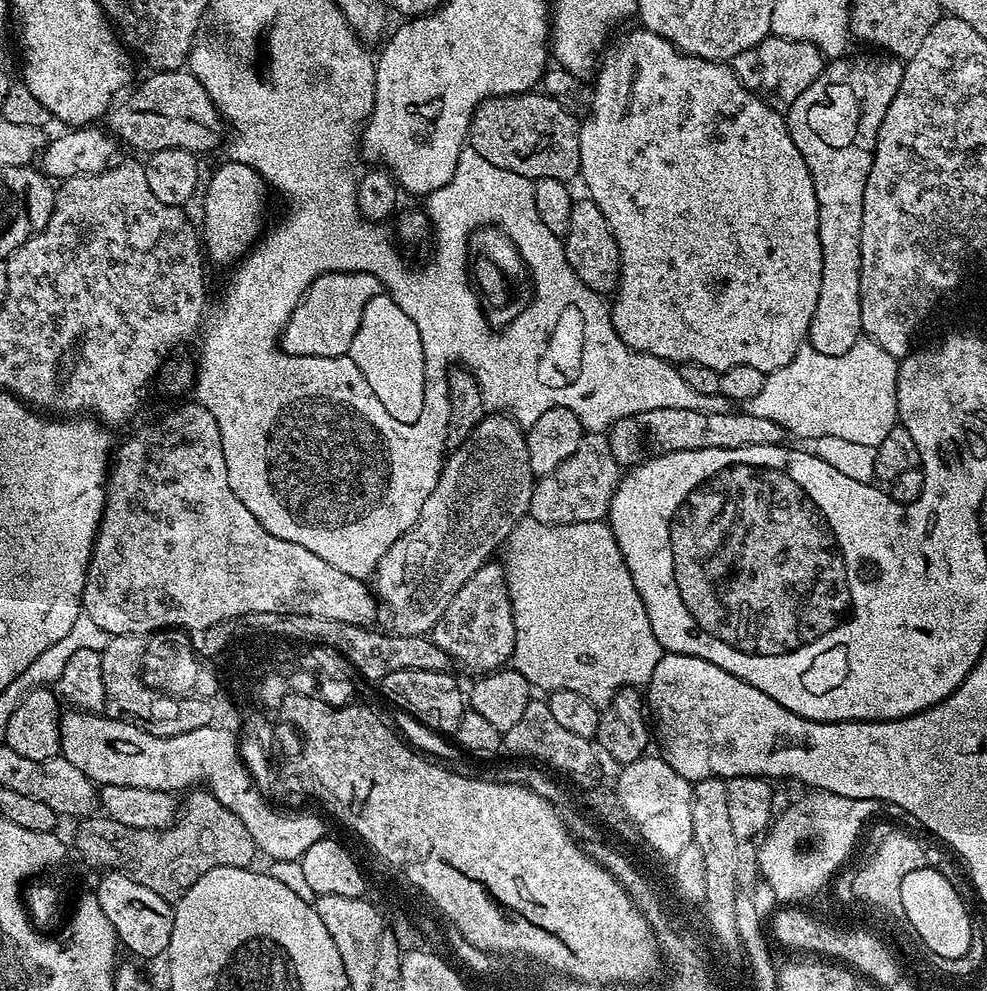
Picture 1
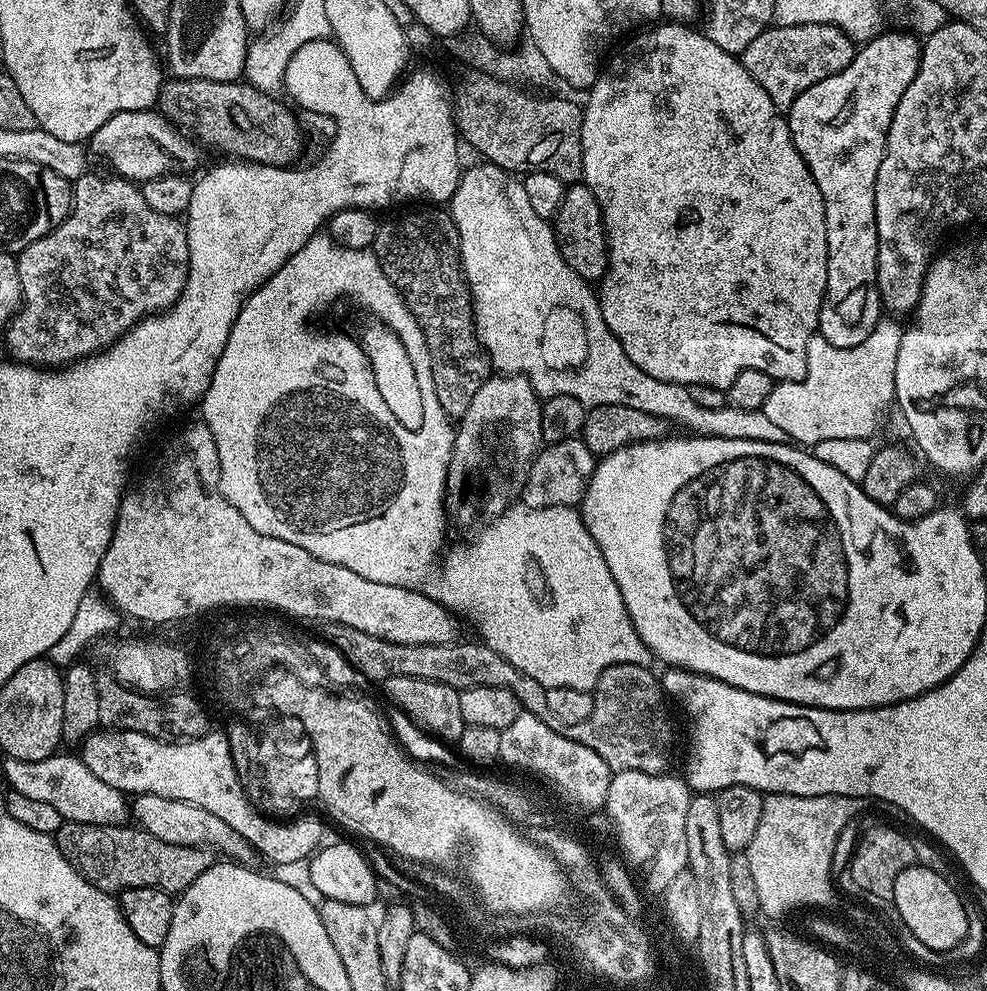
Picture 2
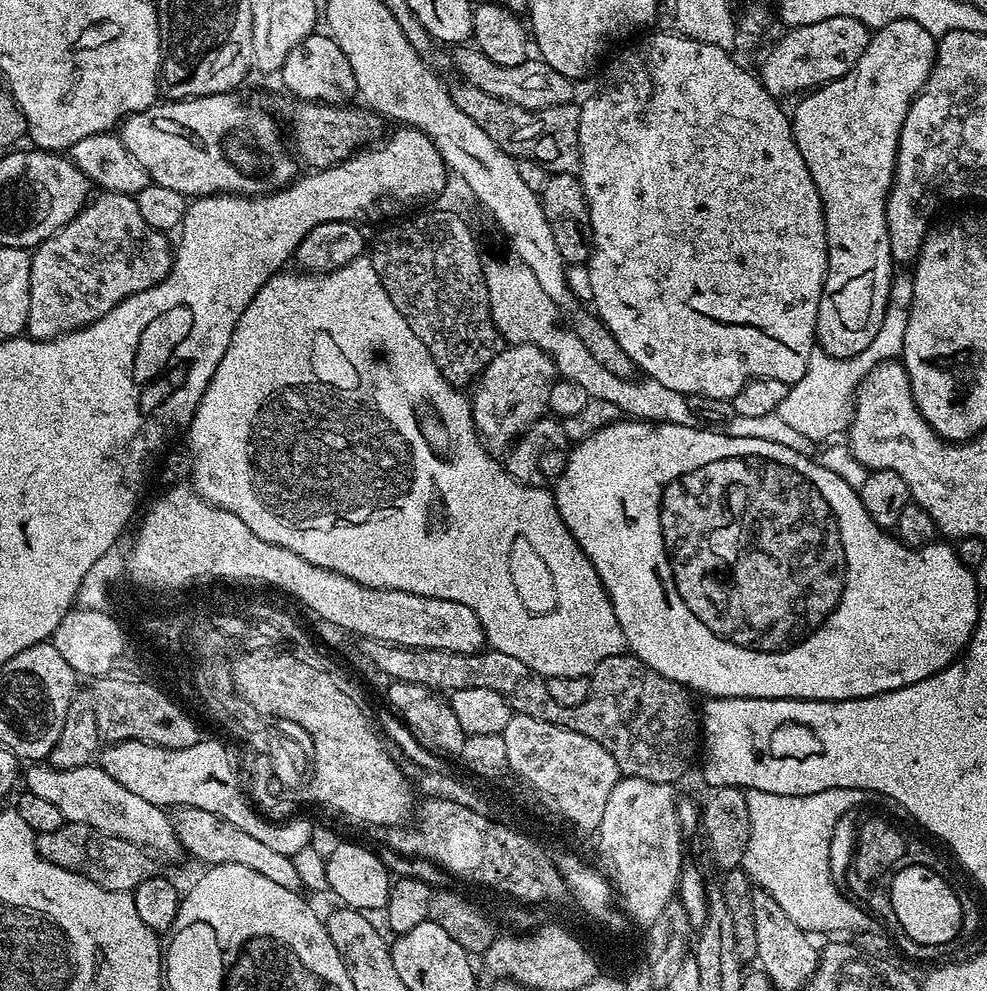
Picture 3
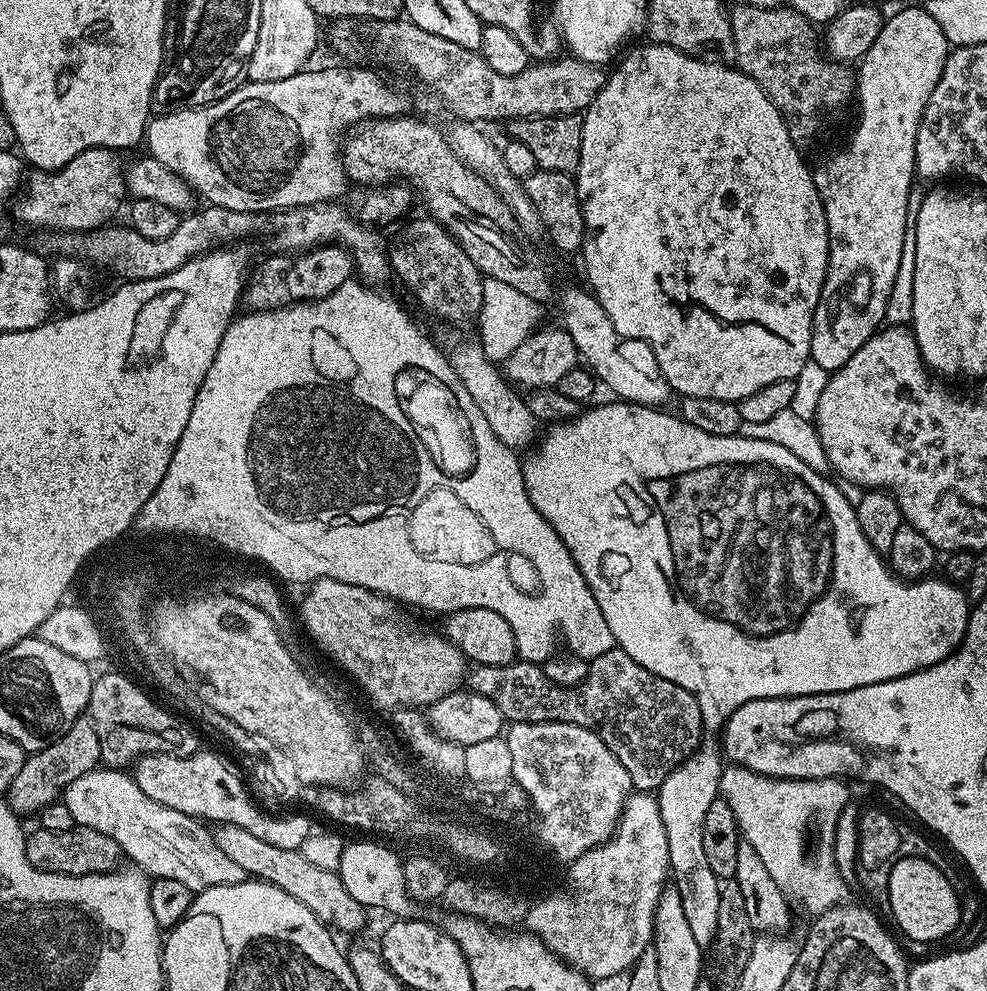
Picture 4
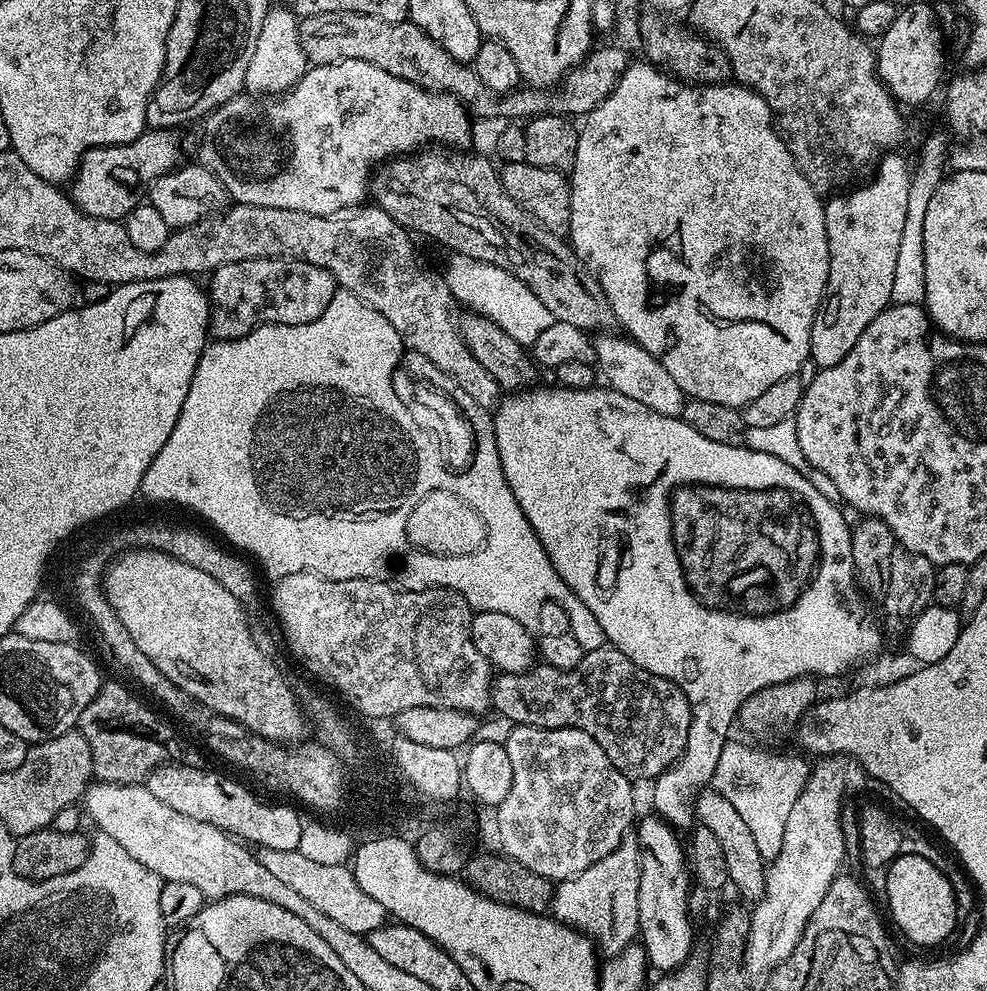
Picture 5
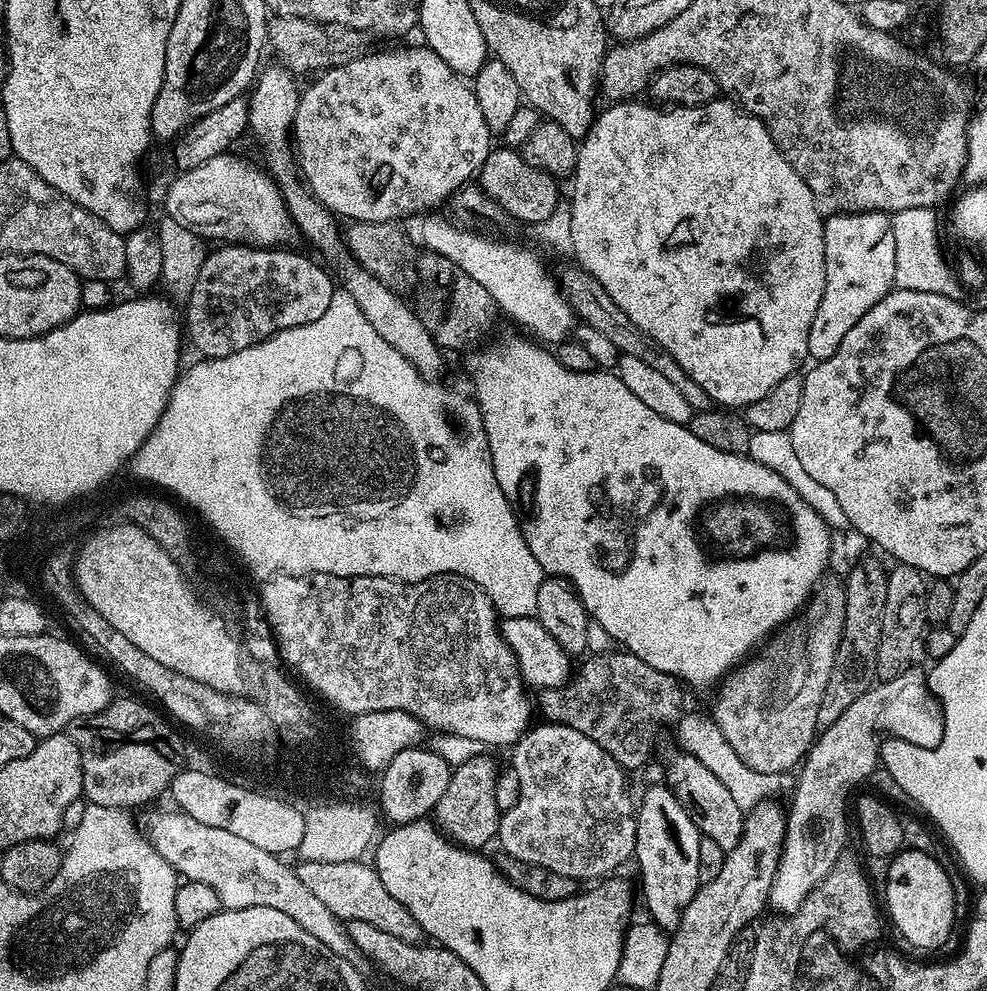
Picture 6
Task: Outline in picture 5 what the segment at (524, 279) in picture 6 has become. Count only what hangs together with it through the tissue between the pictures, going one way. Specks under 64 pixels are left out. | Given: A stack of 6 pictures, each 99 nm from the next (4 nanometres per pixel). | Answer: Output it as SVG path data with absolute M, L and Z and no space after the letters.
M459 254L449 255L448 260L448 284L453 297L457 301L465 300L468 304L473 304L475 311L479 315L493 320L514 342L525 346L531 346L553 322L550 310L538 300L538 294L530 290L530 286L523 284L512 272L507 272L505 268L499 268L496 264L475 260L469 256Z

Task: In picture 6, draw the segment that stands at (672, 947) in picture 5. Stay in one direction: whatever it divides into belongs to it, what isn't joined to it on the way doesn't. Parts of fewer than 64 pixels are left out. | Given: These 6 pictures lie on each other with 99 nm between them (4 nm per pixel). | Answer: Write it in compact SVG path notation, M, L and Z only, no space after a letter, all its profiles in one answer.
M664 784L645 787L643 791L644 797L638 800L636 808L634 864L640 867L640 888L644 891L644 904L649 912L647 915L664 932L671 934L701 885L698 878L698 842L701 835L694 822L690 822L690 814L682 806L682 802L678 802L678 798L674 798L674 794Z

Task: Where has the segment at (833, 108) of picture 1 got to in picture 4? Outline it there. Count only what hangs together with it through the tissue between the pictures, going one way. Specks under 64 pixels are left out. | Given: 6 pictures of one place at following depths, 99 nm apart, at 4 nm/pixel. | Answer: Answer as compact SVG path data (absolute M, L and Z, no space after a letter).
M923 6L916 8L900 8L893 16L889 15L882 26L882 34L878 34L874 46L866 50L864 59L859 61L858 71L856 72L856 94L854 105L856 104L856 125L852 128L852 133L848 136L848 141L841 146L837 152L832 152L820 165L815 165L812 177L816 183L818 194L824 203L824 213L826 214L826 226L828 227L828 273L824 279L824 285L820 291L820 301L814 314L812 323L812 341L810 342L811 363L822 366L830 374L838 371L862 346L867 342L875 332L880 331L888 315L888 303L890 294L894 290L894 278L898 278L898 262L902 262L902 246L906 234L910 230L910 204L908 208L908 199L912 196L912 180L917 179L916 174L916 135L922 114L926 110L926 102L930 102L930 94L934 94L934 86L938 86L938 78L942 78L942 70L946 66L946 58L950 51L950 45L946 34L942 34L942 26L930 18L930 14Z

